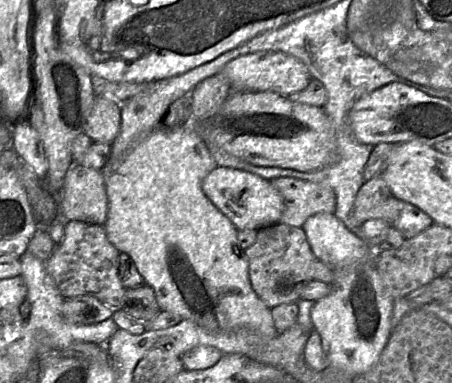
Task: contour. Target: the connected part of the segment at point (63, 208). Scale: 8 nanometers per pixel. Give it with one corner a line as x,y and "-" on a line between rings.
73,164
56,195
59,212
67,221
78,220
104,226
108,215
108,197
102,170

